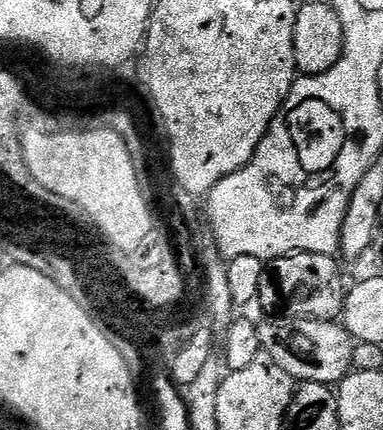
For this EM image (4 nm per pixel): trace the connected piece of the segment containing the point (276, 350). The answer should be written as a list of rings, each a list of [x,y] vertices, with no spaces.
[[[285,316],[279,322],[262,322],[258,327],[265,357],[280,364],[299,383],[325,382],[337,384],[351,373],[354,365],[355,341],[341,321],[325,322],[297,316]]]

